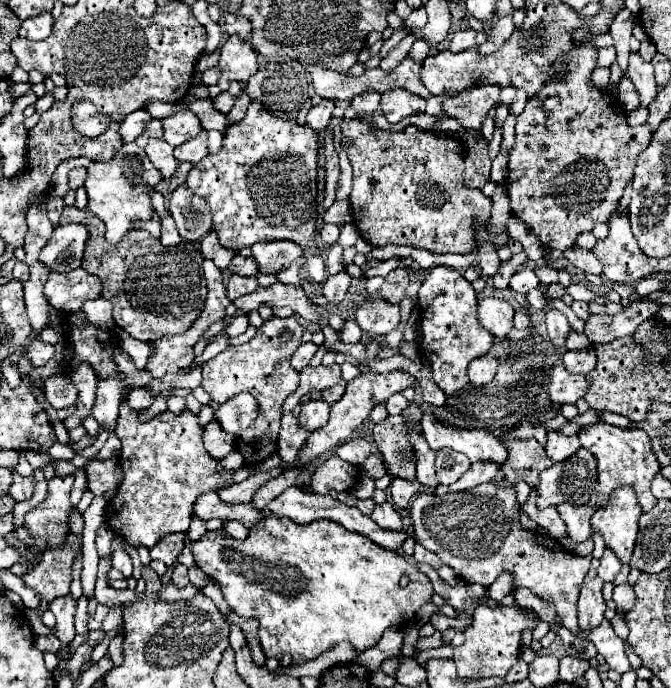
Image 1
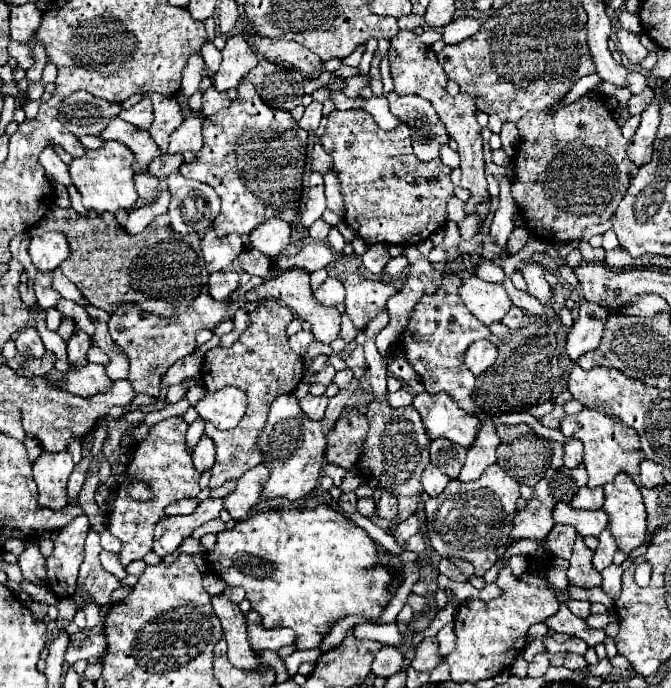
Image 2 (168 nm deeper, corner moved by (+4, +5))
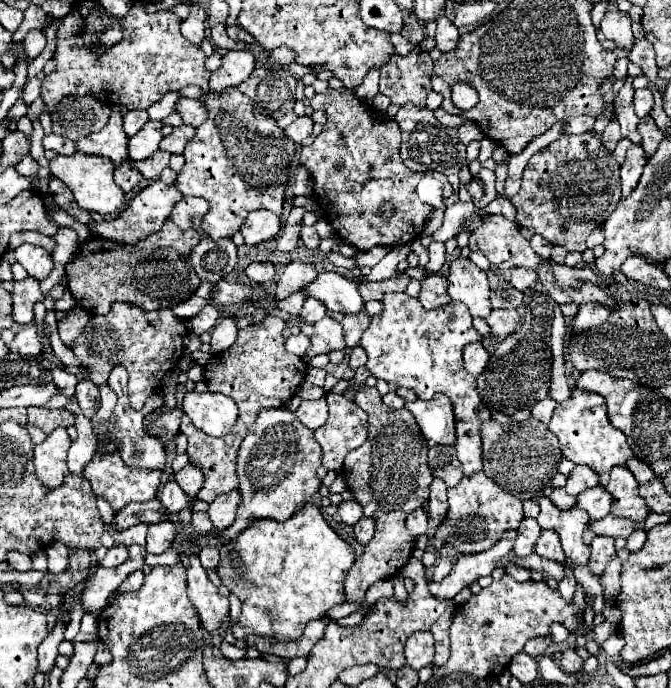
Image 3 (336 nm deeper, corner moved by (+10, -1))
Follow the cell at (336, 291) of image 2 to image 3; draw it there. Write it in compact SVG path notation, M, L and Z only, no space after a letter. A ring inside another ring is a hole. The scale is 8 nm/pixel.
M307 298L305 304L303 304L303 310L301 310L301 318L307 322L307 324L315 324L319 322L321 318L327 316L327 308L319 302L319 300L311 300Z

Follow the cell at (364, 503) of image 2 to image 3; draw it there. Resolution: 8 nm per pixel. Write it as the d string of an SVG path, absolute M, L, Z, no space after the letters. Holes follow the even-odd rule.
M355 500L341 502L341 504L339 504L339 510L337 510L337 514L339 514L339 516L341 516L341 520L343 520L345 524L349 524L349 526L357 524L357 522L359 522L359 518L363 516L363 512L361 512L361 506L359 506Z

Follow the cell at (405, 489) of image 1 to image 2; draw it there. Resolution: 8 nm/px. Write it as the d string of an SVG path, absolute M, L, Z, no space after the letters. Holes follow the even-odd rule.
M391 490L381 492L379 502L377 502L377 516L385 518L385 520L393 520L397 516L397 496Z

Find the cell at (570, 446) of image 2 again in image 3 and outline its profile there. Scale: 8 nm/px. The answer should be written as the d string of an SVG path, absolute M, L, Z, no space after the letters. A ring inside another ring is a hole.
M575 466L575 470L571 472L571 476L567 478L565 490L571 496L577 496L577 494L585 492L587 488L595 488L595 486L599 486L597 472L593 472L589 466Z

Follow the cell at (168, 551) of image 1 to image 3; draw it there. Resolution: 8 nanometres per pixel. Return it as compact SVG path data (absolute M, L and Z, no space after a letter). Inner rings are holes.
M163 520L149 526L147 534L147 552L149 554L163 554L171 548L177 536L177 524L171 520Z

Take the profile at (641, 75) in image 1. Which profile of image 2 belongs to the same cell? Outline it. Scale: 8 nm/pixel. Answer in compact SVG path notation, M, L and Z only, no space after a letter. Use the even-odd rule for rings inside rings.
M619 28L619 30L617 30L617 40L619 40L621 52L623 52L623 56L625 56L625 60L627 60L629 64L639 66L639 64L645 60L645 56L647 56L647 48L639 42L637 34Z

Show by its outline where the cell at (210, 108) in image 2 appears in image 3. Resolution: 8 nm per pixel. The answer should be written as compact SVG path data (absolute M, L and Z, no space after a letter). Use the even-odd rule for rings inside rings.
M181 98L175 106L175 112L183 118L183 124L189 124L189 126L199 126L201 122L205 122L205 106L199 102L199 100L191 100L191 98Z

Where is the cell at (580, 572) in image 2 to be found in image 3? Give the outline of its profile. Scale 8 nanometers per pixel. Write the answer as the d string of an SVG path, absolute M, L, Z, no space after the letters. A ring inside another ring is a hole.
M544 495L536 500L540 506L536 521L542 530L555 530L559 534L569 568L585 566L591 554L591 548L583 542L583 530L589 524L589 516L577 506L561 510Z

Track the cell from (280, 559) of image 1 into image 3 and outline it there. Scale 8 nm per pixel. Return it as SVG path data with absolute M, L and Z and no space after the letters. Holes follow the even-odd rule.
M303 504L289 520L259 520L249 524L235 540L221 546L217 574L223 586L241 600L241 616L233 624L235 638L251 634L271 636L279 642L297 640L307 622L345 602L345 572L353 566L353 548L323 520L319 508Z

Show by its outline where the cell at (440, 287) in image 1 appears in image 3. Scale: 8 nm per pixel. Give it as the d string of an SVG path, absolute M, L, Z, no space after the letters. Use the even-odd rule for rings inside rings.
M385 294L381 304L381 314L371 318L371 324L361 338L361 346L369 356L365 366L375 378L409 388L421 400L431 400L435 392L449 396L455 410L455 450L459 462L463 464L463 472L469 476L483 470L479 428L491 418L491 412L481 402L477 380L463 368L463 346L481 338L481 334L471 324L467 306L461 302L451 302L437 310L425 310L417 298L407 294Z

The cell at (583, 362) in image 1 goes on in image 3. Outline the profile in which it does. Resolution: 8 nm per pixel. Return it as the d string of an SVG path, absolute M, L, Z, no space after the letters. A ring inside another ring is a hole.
M581 304L579 312L573 320L573 330L595 328L609 318L609 312L611 312L611 308L605 304Z

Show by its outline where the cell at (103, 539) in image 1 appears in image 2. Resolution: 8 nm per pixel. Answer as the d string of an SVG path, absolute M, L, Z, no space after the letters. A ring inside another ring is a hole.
M103 550L103 552L101 552L101 564L103 564L103 568L107 568L111 574L115 574L115 576L121 578L121 580L127 576L125 570L123 570L123 566L121 566L121 562L119 562L119 556L113 554L113 552Z

